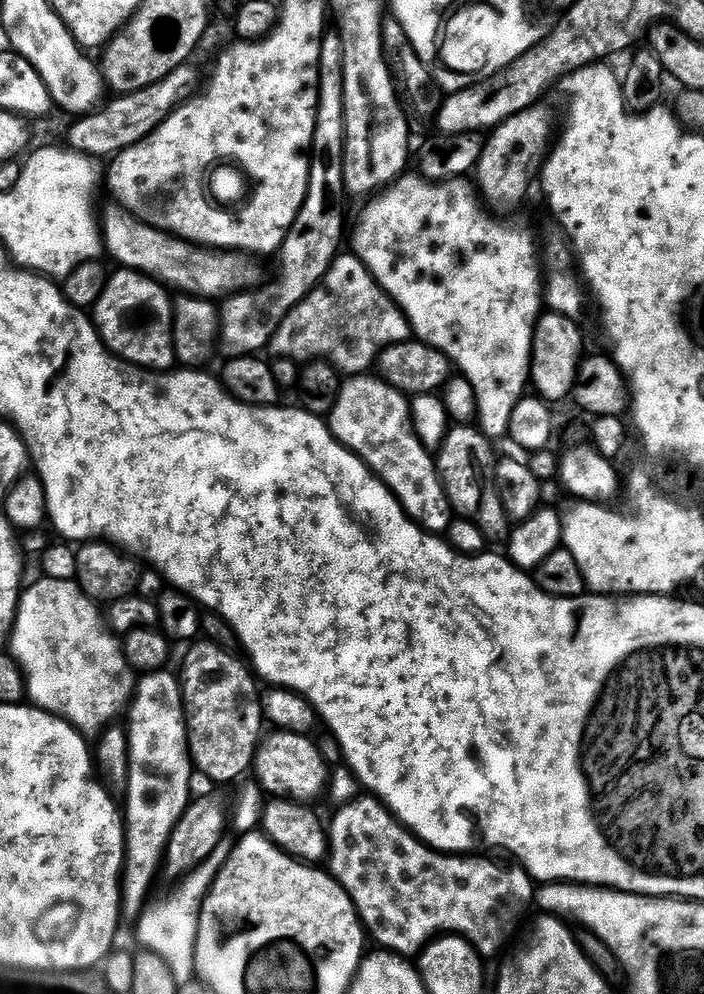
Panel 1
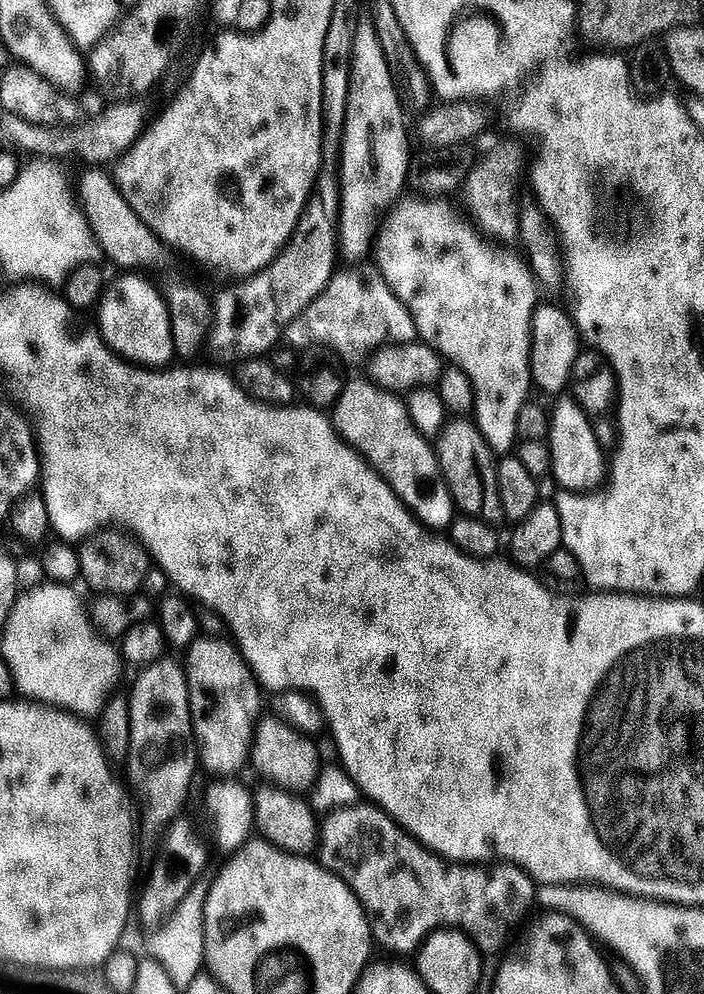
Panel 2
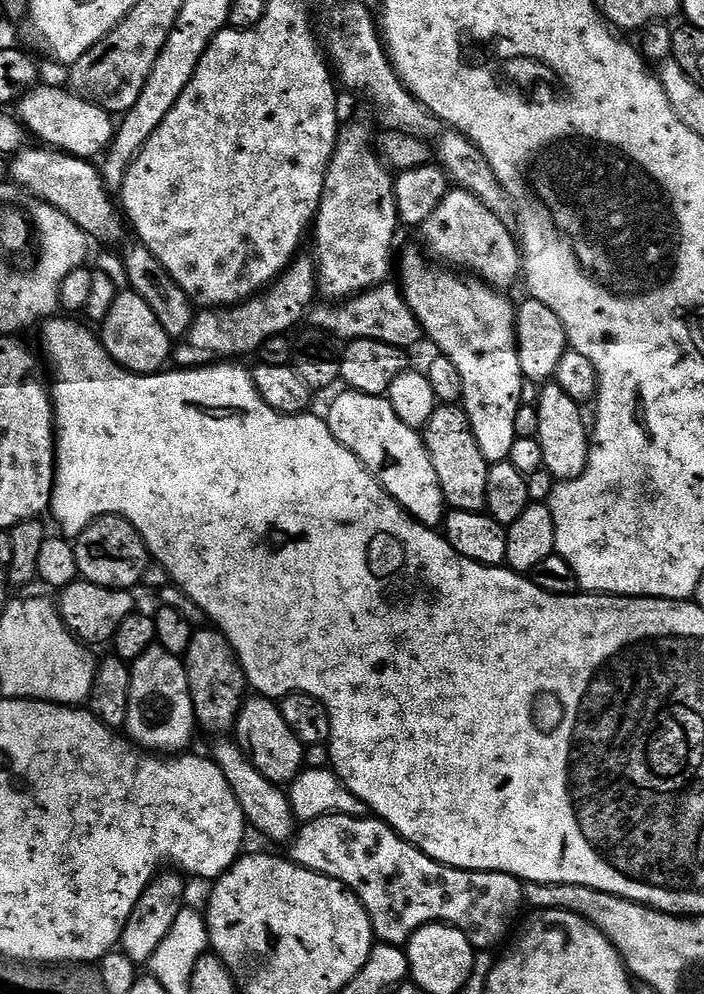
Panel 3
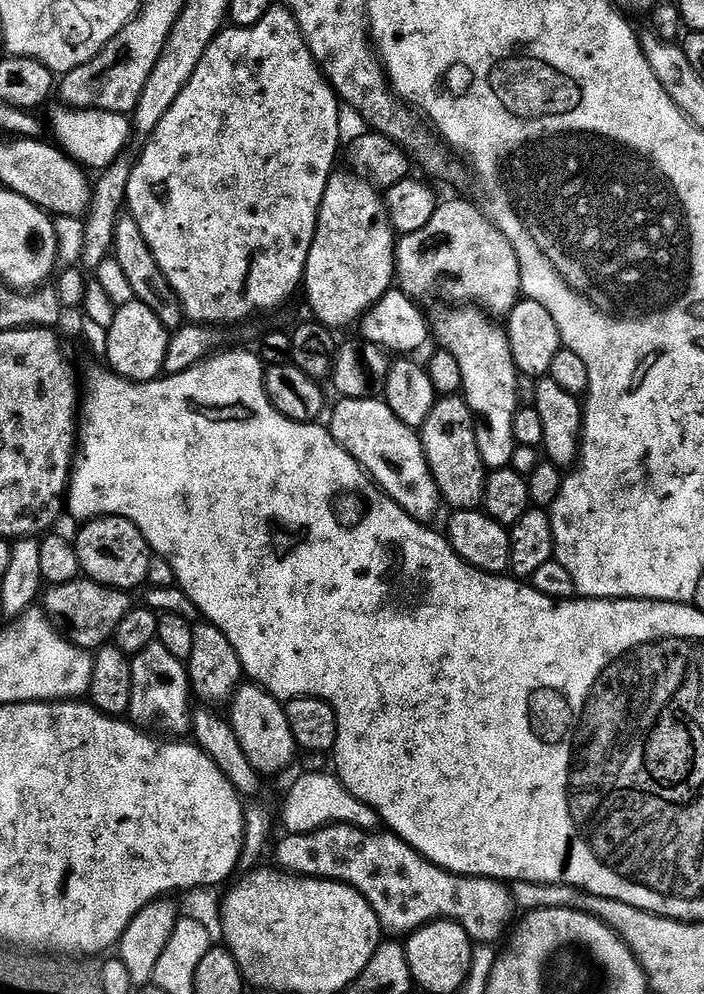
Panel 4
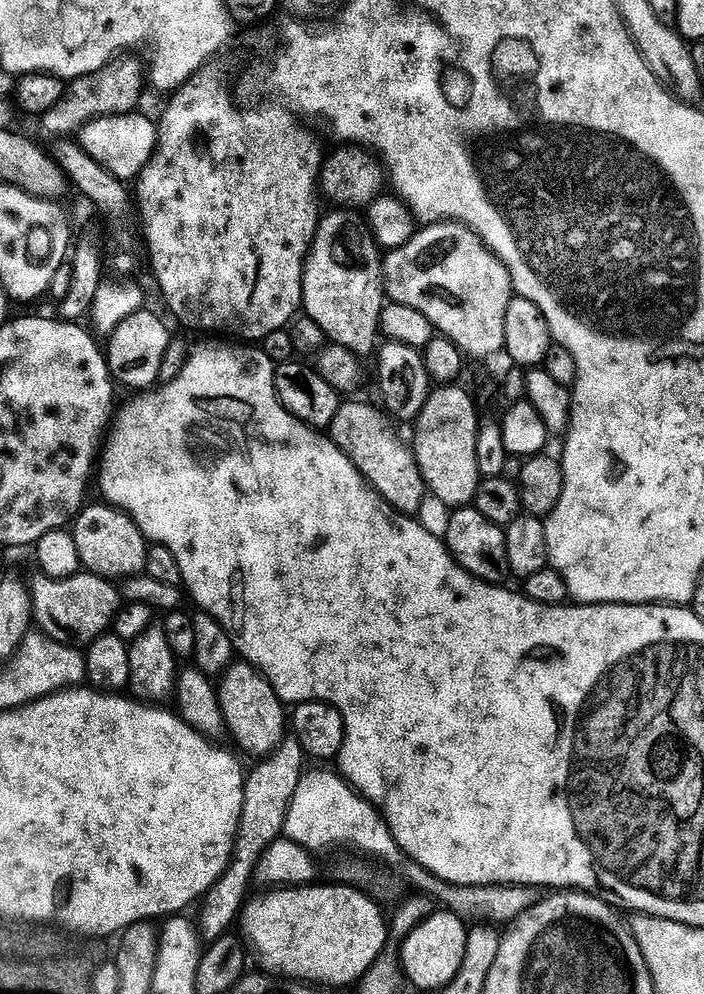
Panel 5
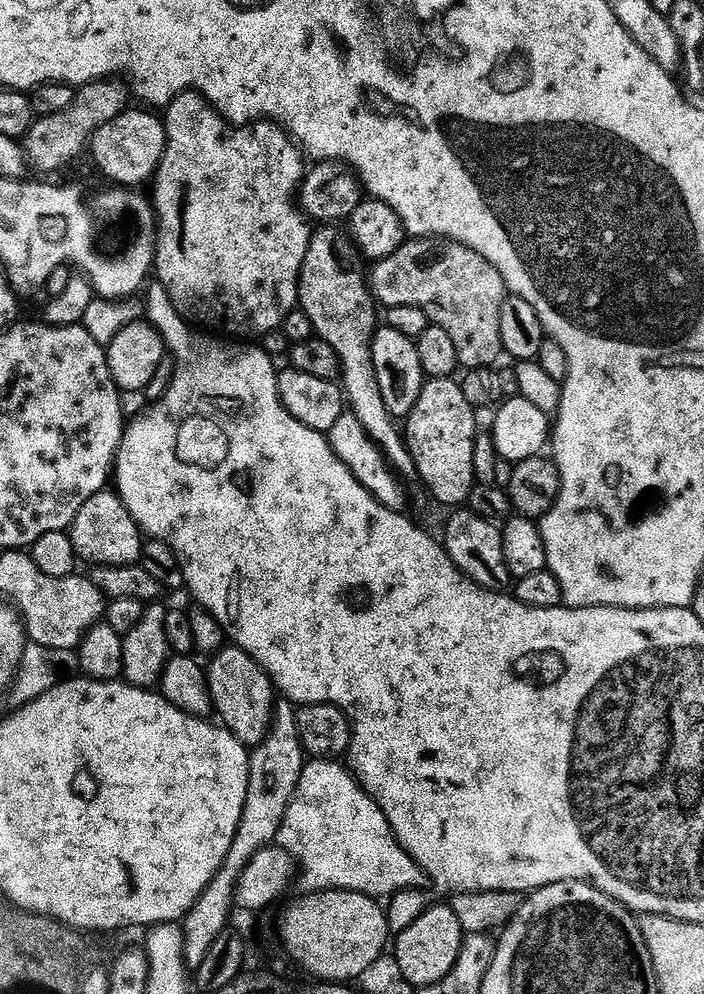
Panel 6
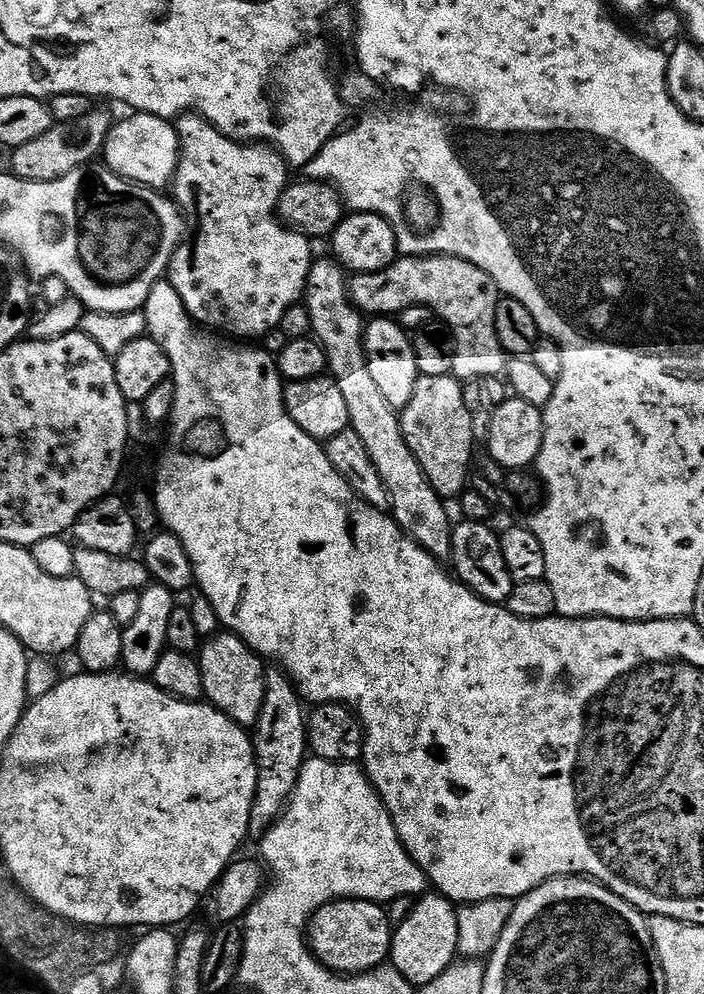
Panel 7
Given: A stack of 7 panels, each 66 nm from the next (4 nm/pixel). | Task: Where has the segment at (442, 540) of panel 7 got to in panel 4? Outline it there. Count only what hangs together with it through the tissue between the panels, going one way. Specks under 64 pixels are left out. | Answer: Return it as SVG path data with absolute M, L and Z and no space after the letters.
M333 171L328 179L326 194L316 223L314 242L306 258L306 270L302 281L302 296L312 307L311 314L317 321L331 330L359 325L365 314L390 291L396 279L397 237L388 223L388 213L384 210L384 198L377 186L369 183L351 171Z

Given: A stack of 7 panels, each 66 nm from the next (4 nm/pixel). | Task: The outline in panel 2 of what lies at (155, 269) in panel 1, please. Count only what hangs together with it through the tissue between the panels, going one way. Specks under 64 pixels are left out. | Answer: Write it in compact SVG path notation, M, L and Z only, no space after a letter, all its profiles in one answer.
M88 170L80 180L80 198L78 204L82 209L96 241L100 243L100 251L105 257L109 256L120 270L144 270L150 268L160 260L160 255L166 252L154 233L149 230L134 214L134 210L126 202L126 198L116 186L116 181L104 170Z

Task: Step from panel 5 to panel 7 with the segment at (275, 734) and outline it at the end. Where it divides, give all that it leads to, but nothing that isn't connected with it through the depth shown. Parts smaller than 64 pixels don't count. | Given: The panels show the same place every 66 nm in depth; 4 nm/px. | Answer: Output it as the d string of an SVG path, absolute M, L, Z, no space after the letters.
M221 630L203 641L198 659L207 703L227 716L233 725L255 725L266 694L266 664L260 655L241 636L229 630Z

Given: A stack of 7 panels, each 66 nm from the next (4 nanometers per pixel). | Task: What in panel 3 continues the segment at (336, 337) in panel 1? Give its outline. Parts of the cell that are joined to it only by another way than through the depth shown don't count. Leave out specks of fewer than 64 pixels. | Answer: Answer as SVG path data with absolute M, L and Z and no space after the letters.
M395 283L379 284L377 288L362 292L350 300L337 303L335 306L324 307L328 308L317 307L315 309L315 327L327 333L329 337L337 336L338 339L344 340L343 342L373 340L395 348L411 350L419 340L422 340L422 329L418 318L410 310L408 303L404 301L403 291Z

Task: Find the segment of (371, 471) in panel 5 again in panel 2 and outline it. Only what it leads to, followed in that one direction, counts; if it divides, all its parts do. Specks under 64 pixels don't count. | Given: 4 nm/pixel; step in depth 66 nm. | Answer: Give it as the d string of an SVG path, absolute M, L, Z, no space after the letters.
M362 378L362 380L354 381L353 384L351 382L345 383L344 392L335 404L334 413L336 413L336 416L334 415L334 427L340 433L341 440L349 448L359 452L361 457L371 464L372 469L391 486L397 498L407 506L408 511L425 528L429 530L440 530L436 528L451 529L452 521L458 516L456 503L452 501L448 484L440 473L440 462L436 459L433 445L412 425L405 401L399 395L383 392L381 388Z

